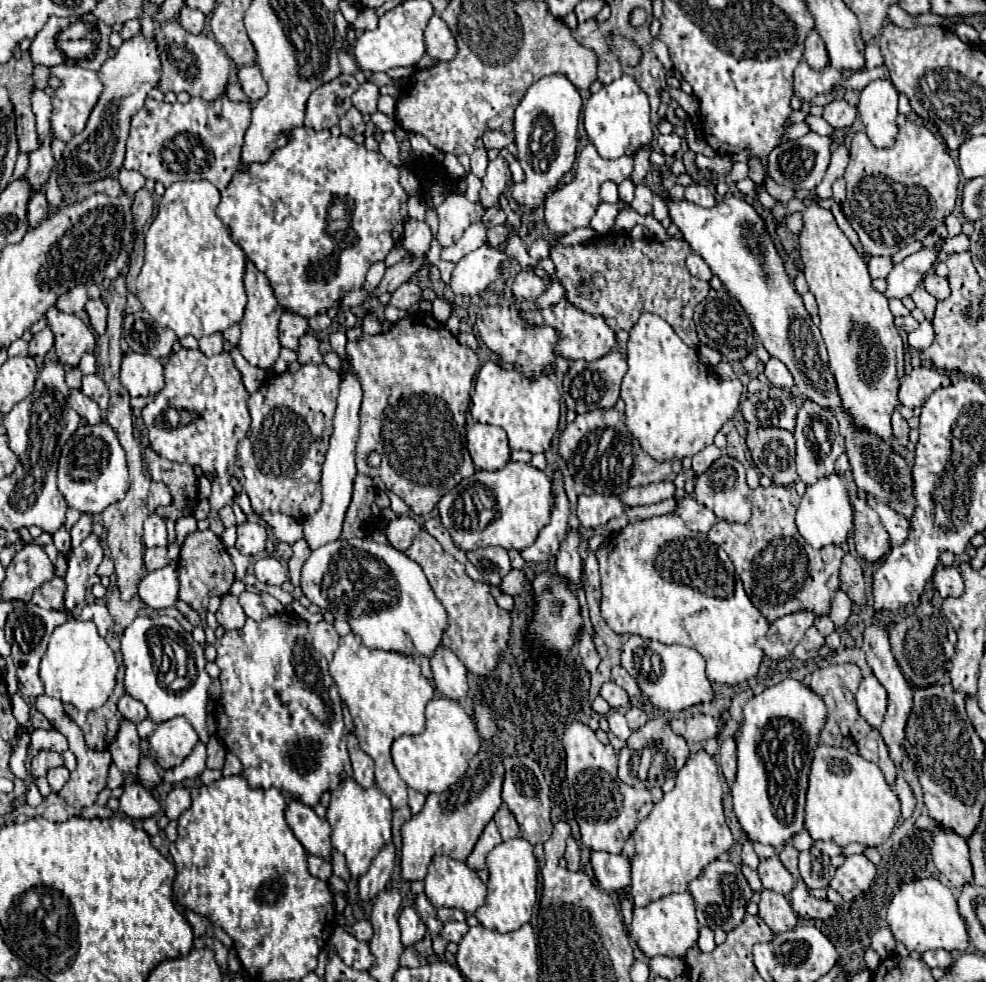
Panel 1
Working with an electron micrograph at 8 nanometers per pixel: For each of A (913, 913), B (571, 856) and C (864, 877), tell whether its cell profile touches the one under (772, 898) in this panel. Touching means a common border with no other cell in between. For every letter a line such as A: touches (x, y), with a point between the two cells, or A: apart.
A: apart
B: apart
C: apart

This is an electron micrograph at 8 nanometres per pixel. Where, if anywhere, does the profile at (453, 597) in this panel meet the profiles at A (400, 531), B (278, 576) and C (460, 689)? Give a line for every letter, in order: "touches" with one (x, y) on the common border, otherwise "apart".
A: touches (413, 540)
B: apart
C: touches (457, 657)

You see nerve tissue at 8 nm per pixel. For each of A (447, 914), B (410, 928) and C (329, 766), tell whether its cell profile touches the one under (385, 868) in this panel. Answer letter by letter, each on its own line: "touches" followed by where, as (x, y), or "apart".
A: apart
B: apart
C: apart

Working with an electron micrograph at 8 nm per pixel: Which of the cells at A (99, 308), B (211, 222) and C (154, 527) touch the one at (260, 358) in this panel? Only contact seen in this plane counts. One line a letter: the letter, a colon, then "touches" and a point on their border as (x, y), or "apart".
A: apart
B: touches (245, 291)
C: apart

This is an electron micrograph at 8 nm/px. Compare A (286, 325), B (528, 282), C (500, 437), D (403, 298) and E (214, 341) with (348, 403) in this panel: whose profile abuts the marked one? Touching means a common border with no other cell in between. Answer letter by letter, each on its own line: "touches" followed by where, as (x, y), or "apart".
A: apart
B: apart
C: apart
D: apart
E: apart

